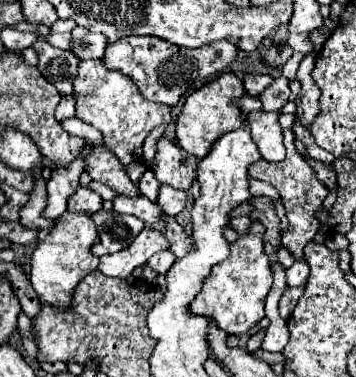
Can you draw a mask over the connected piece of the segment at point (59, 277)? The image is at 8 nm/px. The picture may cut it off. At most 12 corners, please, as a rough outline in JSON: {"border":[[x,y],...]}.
{"border":[[65,212],[37,242],[31,284],[41,304],[67,310],[97,268],[97,230]]}

